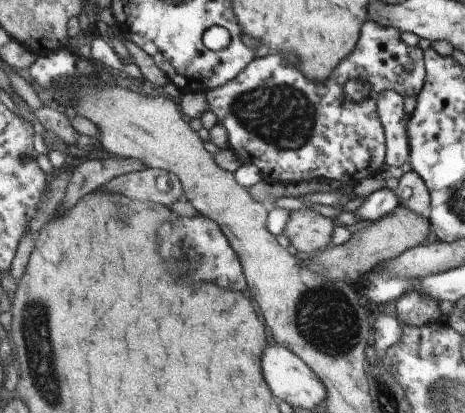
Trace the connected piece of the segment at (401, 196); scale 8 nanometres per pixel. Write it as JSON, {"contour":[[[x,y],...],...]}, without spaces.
{"contour":[[[414,171],[404,173],[396,186],[399,205],[414,213],[428,215],[431,211],[431,197],[423,179]]]}

